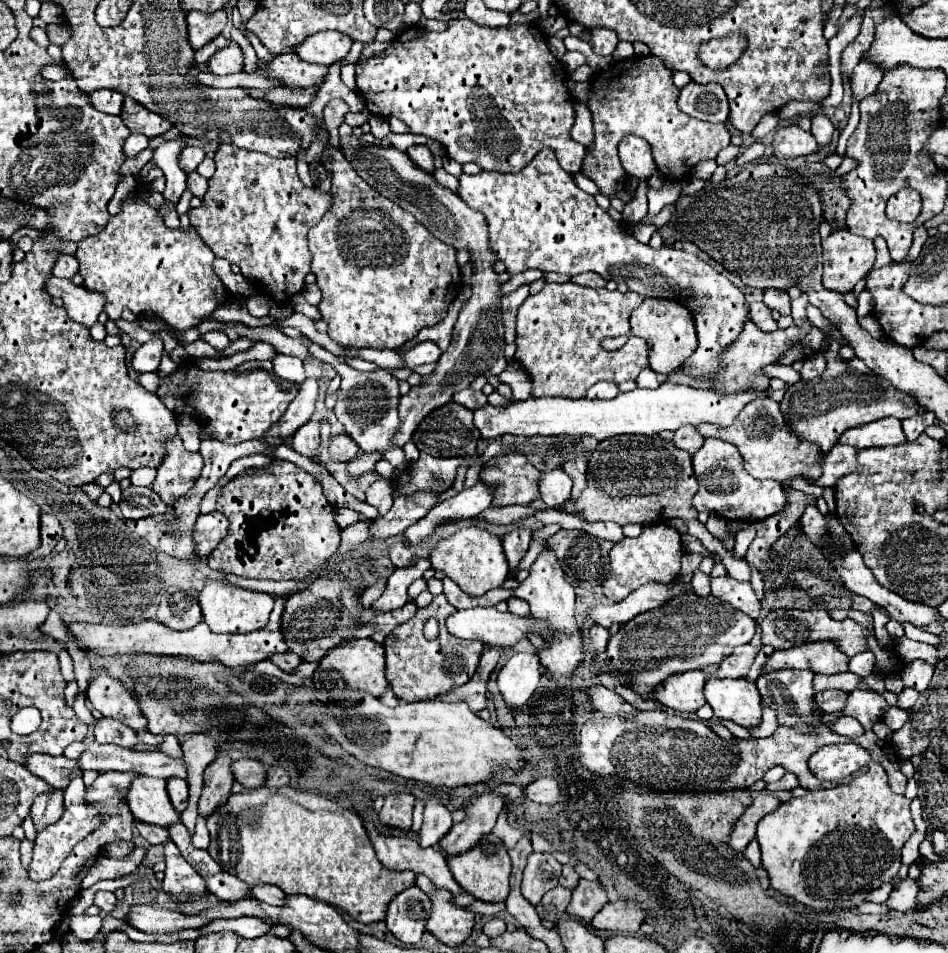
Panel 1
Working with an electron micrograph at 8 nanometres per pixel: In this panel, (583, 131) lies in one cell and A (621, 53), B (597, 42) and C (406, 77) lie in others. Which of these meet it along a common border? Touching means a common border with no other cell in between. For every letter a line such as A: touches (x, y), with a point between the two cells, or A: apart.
A: apart
B: apart
C: touches (573, 125)

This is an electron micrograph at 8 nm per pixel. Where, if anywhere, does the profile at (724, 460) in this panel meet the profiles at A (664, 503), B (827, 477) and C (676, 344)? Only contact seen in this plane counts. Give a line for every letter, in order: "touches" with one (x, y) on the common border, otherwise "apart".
A: touches (697, 484)
B: apart
C: apart

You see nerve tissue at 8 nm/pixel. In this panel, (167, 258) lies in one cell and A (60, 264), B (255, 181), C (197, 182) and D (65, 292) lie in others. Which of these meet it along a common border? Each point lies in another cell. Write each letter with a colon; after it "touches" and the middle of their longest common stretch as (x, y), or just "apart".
A: touches (77, 262)
B: touches (203, 240)
C: apart
D: touches (97, 292)

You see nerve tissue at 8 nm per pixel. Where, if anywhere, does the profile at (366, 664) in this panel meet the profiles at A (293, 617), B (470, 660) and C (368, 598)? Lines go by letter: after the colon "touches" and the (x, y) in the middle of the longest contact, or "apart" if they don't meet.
A: touches (341, 644)
B: touches (384, 665)
C: apart

